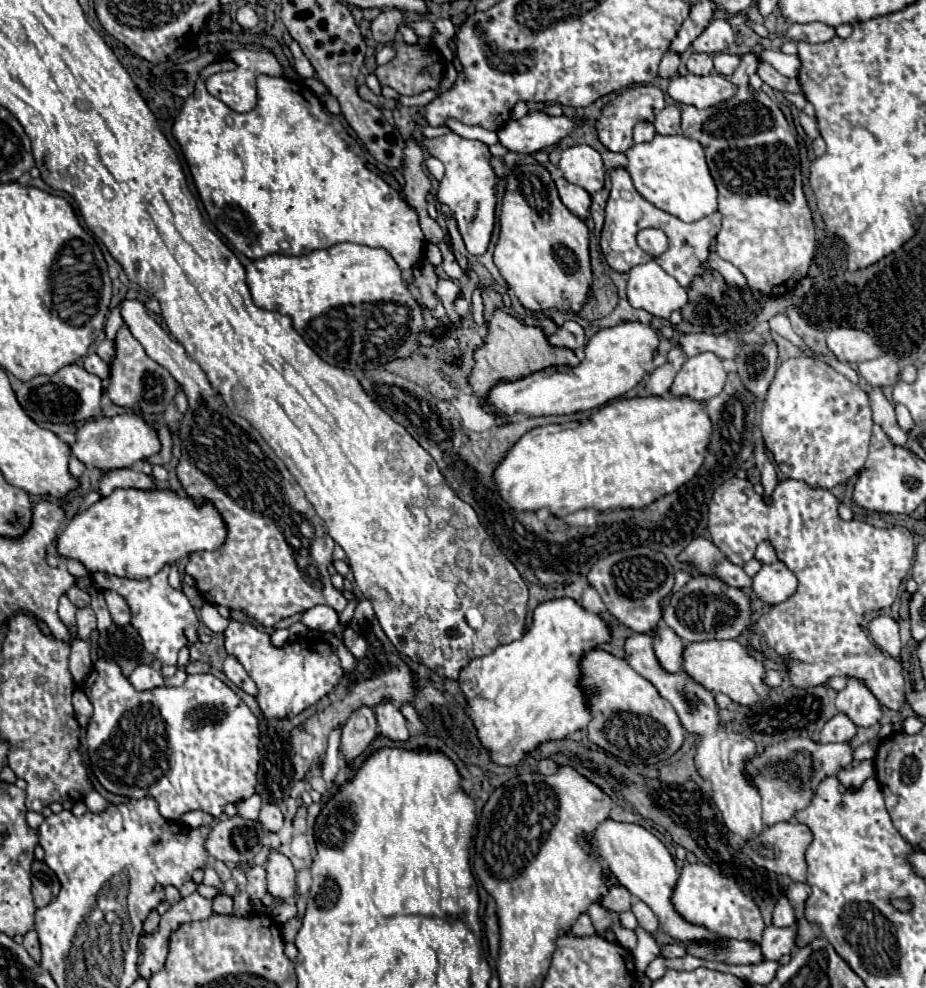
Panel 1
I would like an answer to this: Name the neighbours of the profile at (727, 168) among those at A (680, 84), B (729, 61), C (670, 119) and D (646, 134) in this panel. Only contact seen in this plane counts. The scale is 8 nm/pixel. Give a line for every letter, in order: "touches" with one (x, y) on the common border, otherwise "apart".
A: touches (717, 103)
B: touches (738, 65)
C: touches (680, 120)
D: apart

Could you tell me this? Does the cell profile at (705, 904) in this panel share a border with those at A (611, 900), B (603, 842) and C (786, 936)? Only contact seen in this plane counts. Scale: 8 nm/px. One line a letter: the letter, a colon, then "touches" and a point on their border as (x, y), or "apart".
A: apart
B: touches (682, 916)
C: touches (762, 934)

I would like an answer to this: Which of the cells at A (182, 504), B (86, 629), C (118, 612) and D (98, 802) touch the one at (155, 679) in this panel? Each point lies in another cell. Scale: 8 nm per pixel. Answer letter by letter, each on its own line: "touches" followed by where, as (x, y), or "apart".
A: apart
B: apart
C: apart
D: apart

